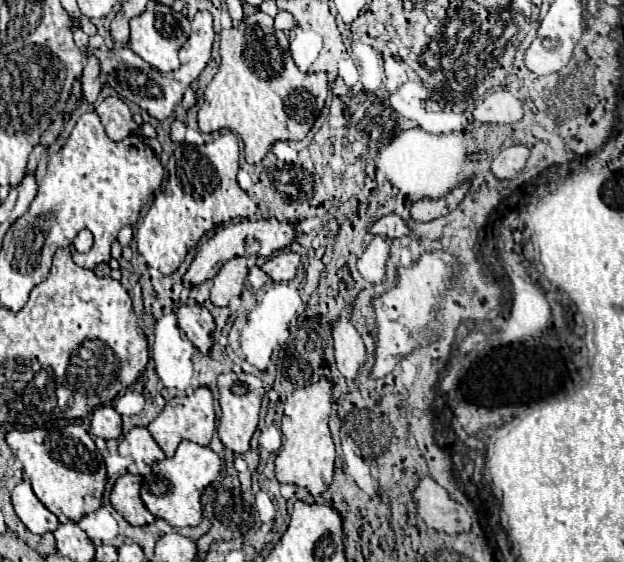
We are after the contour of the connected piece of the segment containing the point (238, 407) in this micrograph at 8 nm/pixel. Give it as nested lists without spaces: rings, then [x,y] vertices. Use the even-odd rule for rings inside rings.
[[[233,371],[221,373],[217,377],[217,387],[219,387],[219,405],[221,405],[221,419],[219,419],[219,439],[227,449],[233,453],[245,453],[249,449],[249,441],[257,429],[259,421],[259,409],[261,409],[261,399],[263,399],[263,383],[255,375],[237,375]]]

